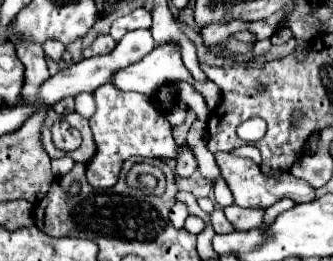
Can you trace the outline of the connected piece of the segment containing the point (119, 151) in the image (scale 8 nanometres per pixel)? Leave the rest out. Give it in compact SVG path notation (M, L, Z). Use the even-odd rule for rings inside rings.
M103 84L93 92L95 98L95 114L89 118L89 126L97 144L97 152L93 156L93 160L86 164L86 179L93 188L111 188L117 184L121 166L127 158L131 156L141 156L141 158L169 158L169 160L177 160L177 144L171 136L171 124L165 118L163 112L159 112L151 98L139 94L139 92L121 92L117 90L113 84Z

